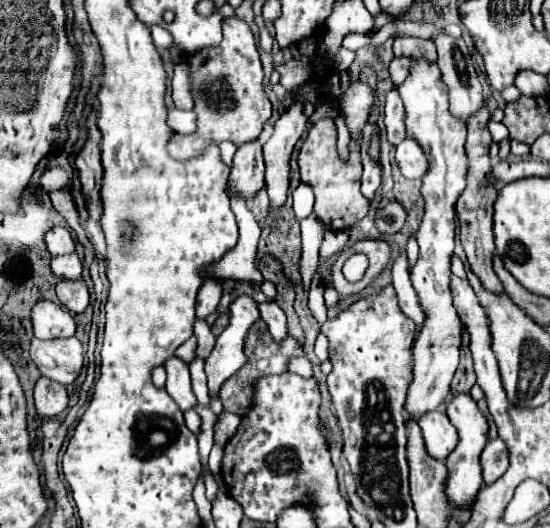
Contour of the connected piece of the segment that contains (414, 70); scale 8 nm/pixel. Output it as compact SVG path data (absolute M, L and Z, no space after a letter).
M425 57L411 59L409 75L405 83L397 87L397 91L405 105L407 137L415 139L429 159L429 169L421 185L425 215L415 235L419 241L419 259L411 269L411 281L427 319L423 321L423 327L419 327L413 343L413 381L409 385L405 403L407 417L419 419L427 411L437 409L445 395L449 395L451 379L459 365L463 323L451 301L449 259L455 247L455 203L463 193L463 187L467 187L467 125L463 119L455 119L451 115L447 85L439 75L439 67Z

